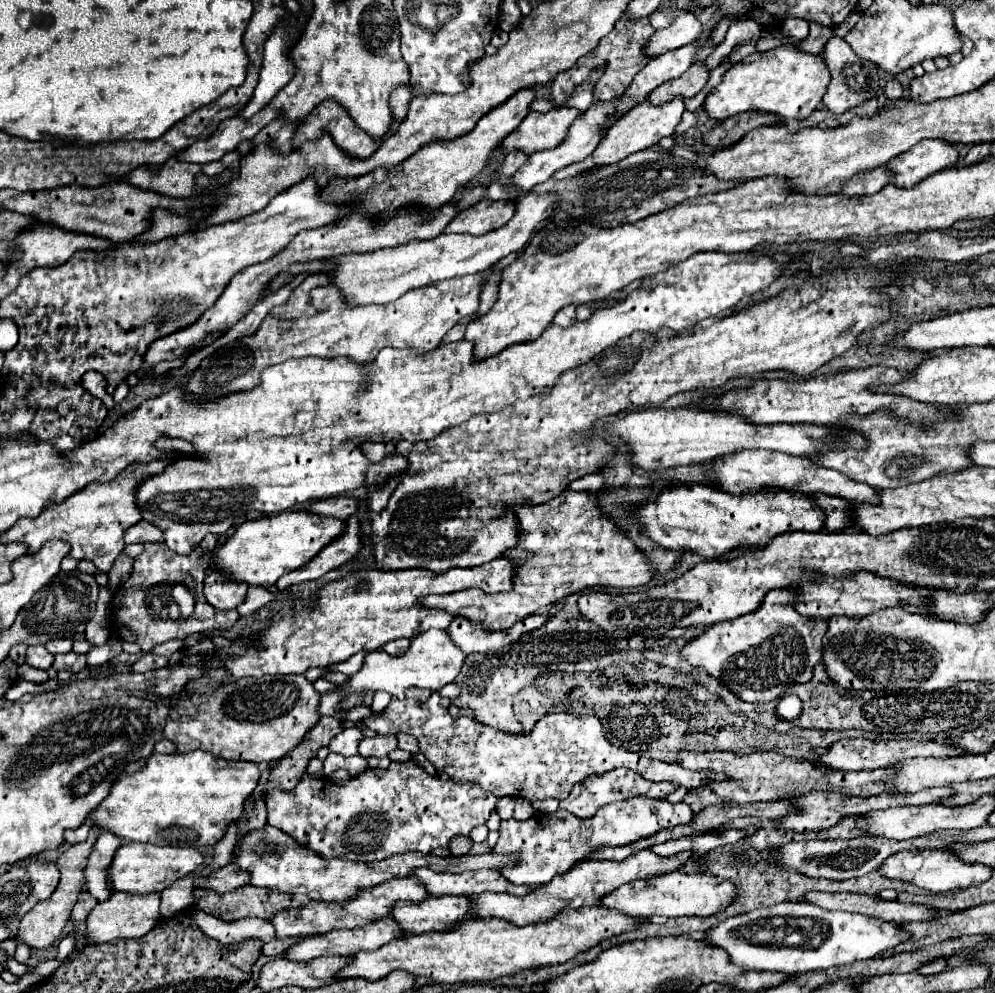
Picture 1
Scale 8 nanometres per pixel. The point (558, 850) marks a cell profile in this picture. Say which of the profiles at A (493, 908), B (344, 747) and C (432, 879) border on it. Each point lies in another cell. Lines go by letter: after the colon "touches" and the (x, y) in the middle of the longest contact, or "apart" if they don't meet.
A: touches (559, 873)
B: apart
C: touches (512, 882)

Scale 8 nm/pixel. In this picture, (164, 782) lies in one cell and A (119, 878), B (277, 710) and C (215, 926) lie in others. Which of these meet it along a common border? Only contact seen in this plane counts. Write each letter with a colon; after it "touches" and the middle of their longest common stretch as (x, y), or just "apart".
A: touches (163, 845)
B: touches (219, 757)
C: apart

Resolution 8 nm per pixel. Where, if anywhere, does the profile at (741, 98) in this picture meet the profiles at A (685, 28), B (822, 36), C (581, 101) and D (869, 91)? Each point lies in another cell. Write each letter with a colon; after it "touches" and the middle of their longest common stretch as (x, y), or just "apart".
A: apart
B: touches (805, 50)
C: apart
D: touches (828, 73)

